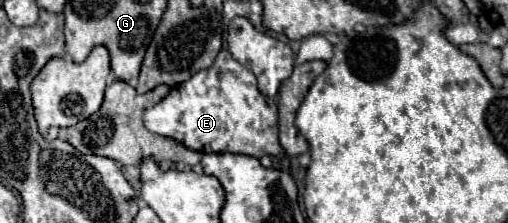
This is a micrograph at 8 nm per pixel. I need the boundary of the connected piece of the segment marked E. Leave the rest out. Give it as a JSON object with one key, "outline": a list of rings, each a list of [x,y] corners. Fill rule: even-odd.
{"outline":[[[228,50],[218,54],[212,68],[174,86],[166,98],[148,108],[144,112],[144,124],[150,132],[174,138],[198,152],[234,152],[254,158],[282,154],[276,104],[270,98],[264,100],[256,88],[256,76],[252,70],[236,62]]]}

